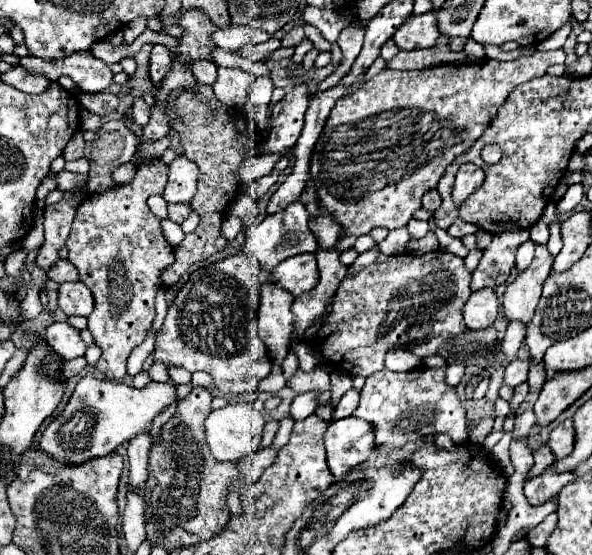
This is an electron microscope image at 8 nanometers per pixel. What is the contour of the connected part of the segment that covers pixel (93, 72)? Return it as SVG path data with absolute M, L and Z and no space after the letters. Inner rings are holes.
M90 50L86 52L74 52L72 56L66 56L58 62L40 60L34 56L20 58L18 62L26 72L36 72L40 76L50 78L56 82L60 76L70 76L78 88L84 90L108 90L112 84L112 70L106 62L98 60Z

